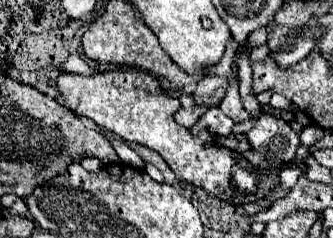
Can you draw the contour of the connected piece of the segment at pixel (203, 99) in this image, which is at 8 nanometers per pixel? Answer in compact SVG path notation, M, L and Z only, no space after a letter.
M209 75L201 77L197 81L197 89L193 91L195 105L199 105L199 107L219 107L227 85L229 85L229 81L225 81L221 77L209 77Z

